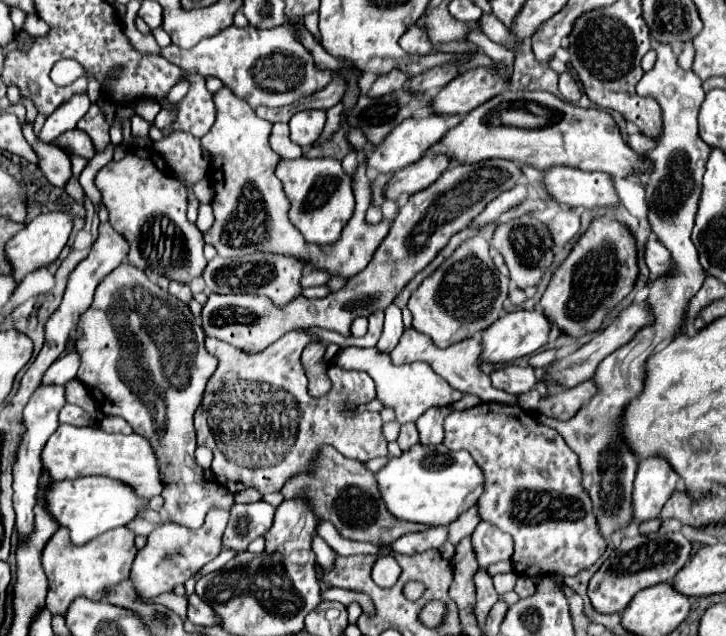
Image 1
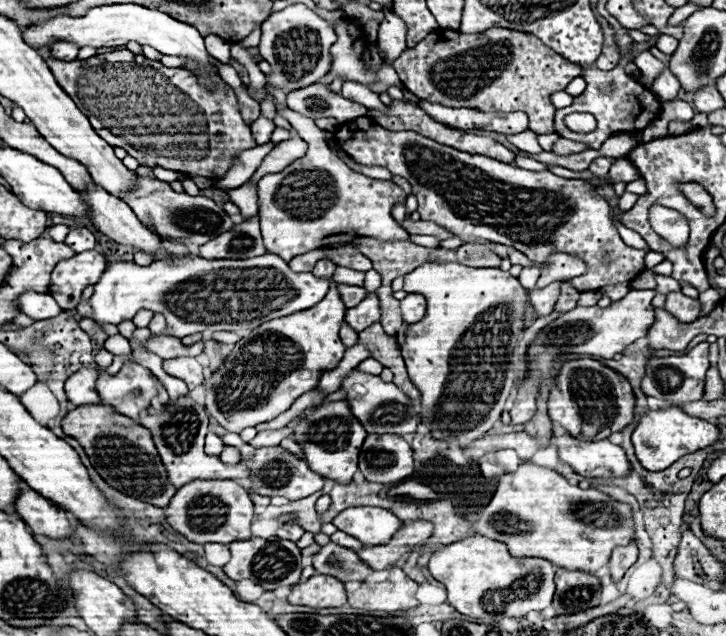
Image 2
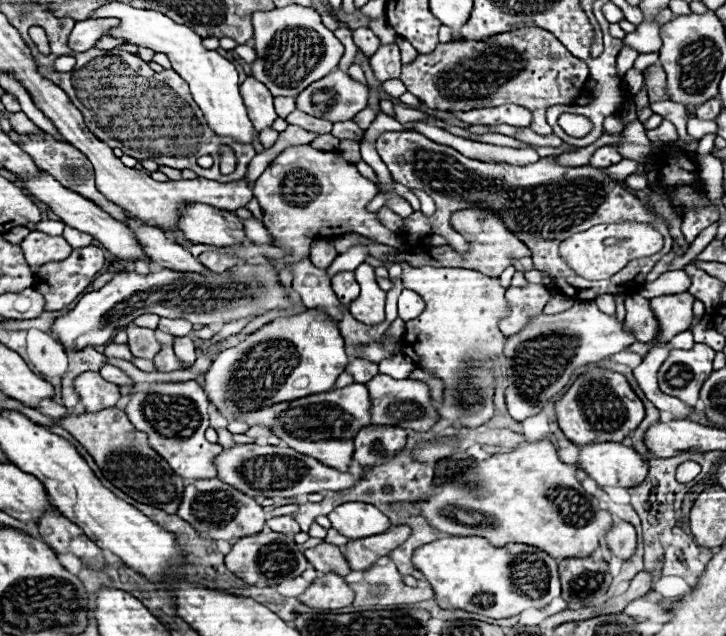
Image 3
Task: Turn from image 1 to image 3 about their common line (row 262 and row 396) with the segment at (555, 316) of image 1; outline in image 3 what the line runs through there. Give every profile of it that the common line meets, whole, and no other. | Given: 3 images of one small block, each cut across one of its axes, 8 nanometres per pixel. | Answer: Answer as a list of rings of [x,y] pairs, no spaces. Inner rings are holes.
[[[586,368],[554,408],[562,432],[578,446],[592,442],[622,442],[644,418],[644,404],[630,388],[626,376],[606,368]]]

